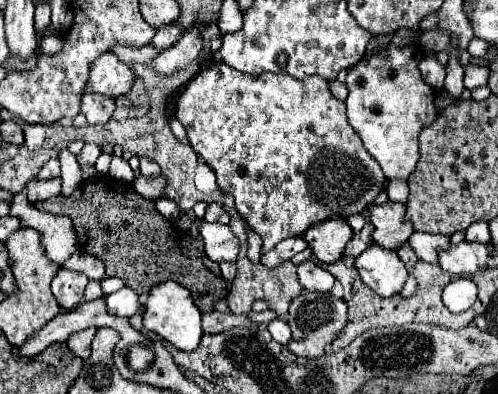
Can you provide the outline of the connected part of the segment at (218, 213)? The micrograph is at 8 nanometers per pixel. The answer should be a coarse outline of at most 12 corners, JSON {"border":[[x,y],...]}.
{"border":[[210,203],[204,219],[228,225],[228,213],[218,205]]}

